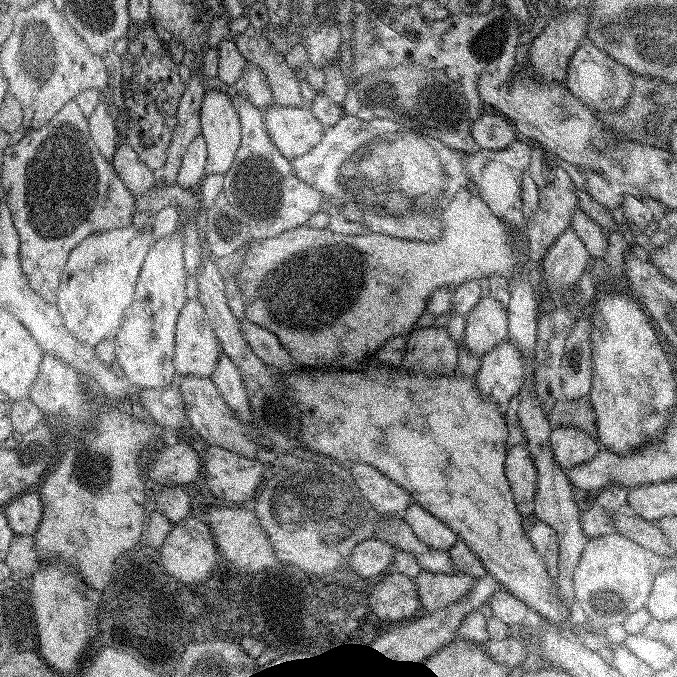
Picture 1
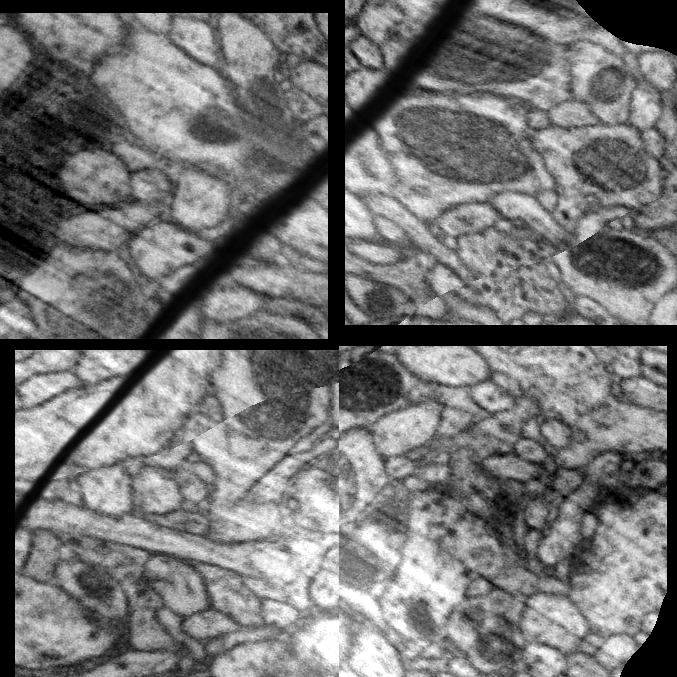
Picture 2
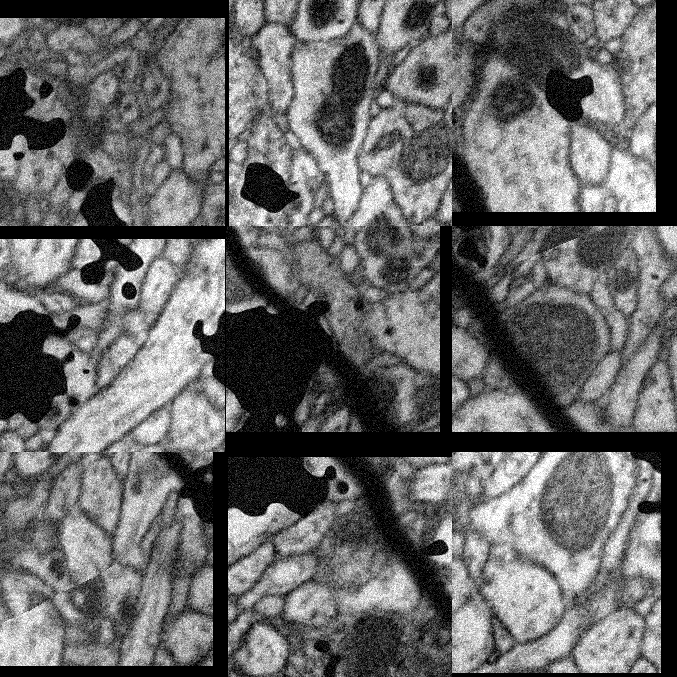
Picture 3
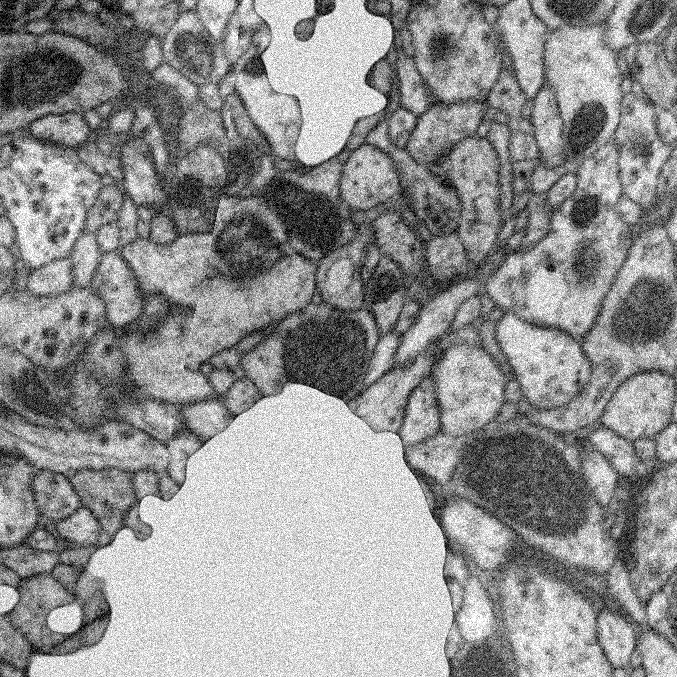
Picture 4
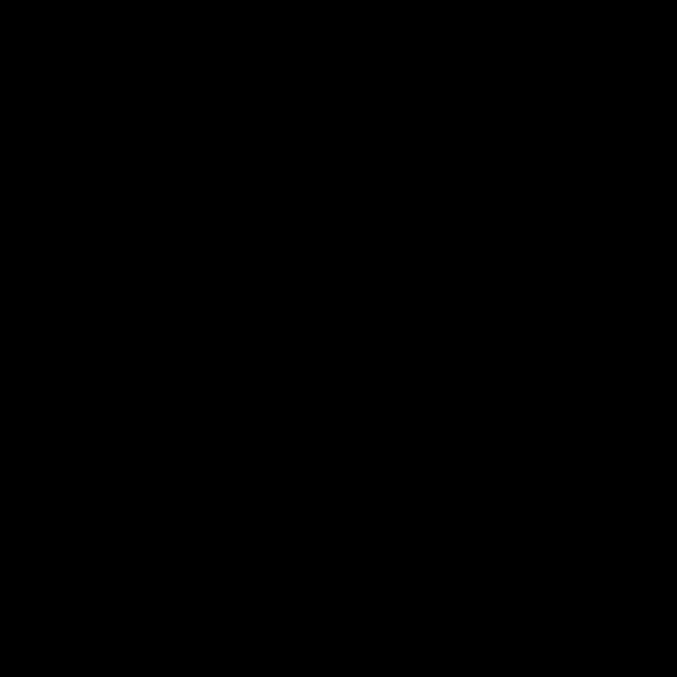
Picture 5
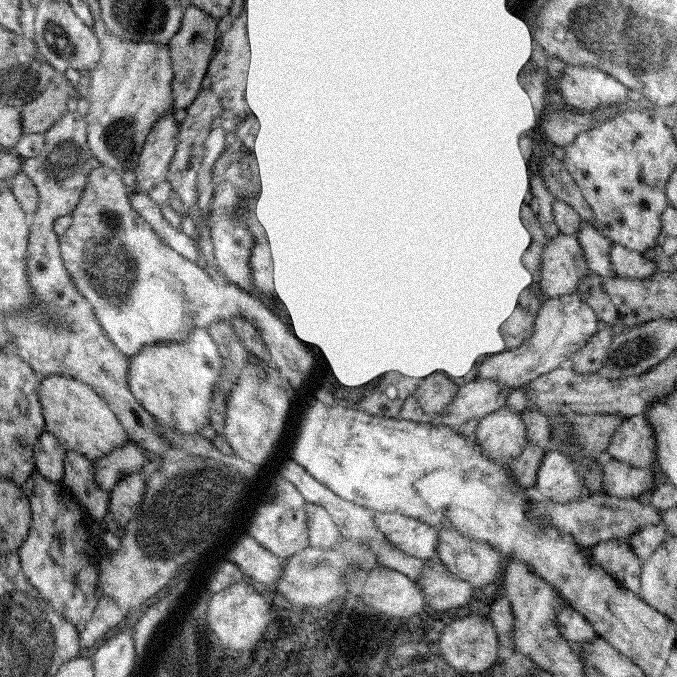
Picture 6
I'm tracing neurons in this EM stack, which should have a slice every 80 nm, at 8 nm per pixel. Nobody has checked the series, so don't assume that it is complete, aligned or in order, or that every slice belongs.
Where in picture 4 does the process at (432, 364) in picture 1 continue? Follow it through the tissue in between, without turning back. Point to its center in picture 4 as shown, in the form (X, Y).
(245, 402)

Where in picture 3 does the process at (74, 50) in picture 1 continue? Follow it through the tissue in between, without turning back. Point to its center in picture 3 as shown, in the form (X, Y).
(426, 157)

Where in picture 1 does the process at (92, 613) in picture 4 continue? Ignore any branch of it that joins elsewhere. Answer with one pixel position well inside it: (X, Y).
(542, 540)

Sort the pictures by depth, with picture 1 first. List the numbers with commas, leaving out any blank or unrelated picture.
1, 2, 3, 6, 4

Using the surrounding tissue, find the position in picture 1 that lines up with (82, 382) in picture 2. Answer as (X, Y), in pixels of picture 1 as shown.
(411, 501)

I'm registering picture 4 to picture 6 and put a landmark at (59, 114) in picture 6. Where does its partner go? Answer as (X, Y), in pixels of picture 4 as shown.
(651, 88)

